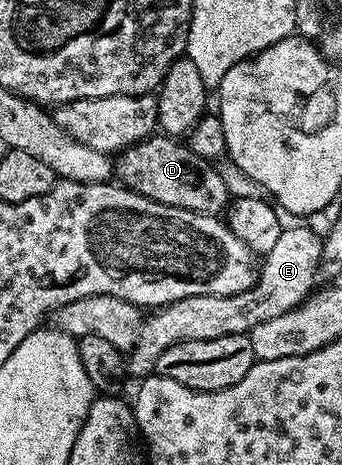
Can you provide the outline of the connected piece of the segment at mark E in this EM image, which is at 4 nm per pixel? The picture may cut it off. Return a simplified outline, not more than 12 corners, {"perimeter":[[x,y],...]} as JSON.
{"perimeter":[[285,227],[256,281],[151,311],[127,375],[178,342],[242,336],[317,287],[321,233]]}

